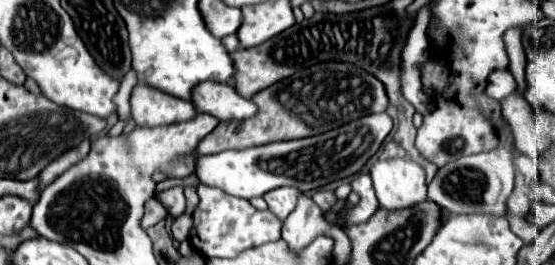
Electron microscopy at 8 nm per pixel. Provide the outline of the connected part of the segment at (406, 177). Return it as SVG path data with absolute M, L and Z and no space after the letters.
M410 158L378 160L370 170L380 208L396 212L426 200L426 176Z

